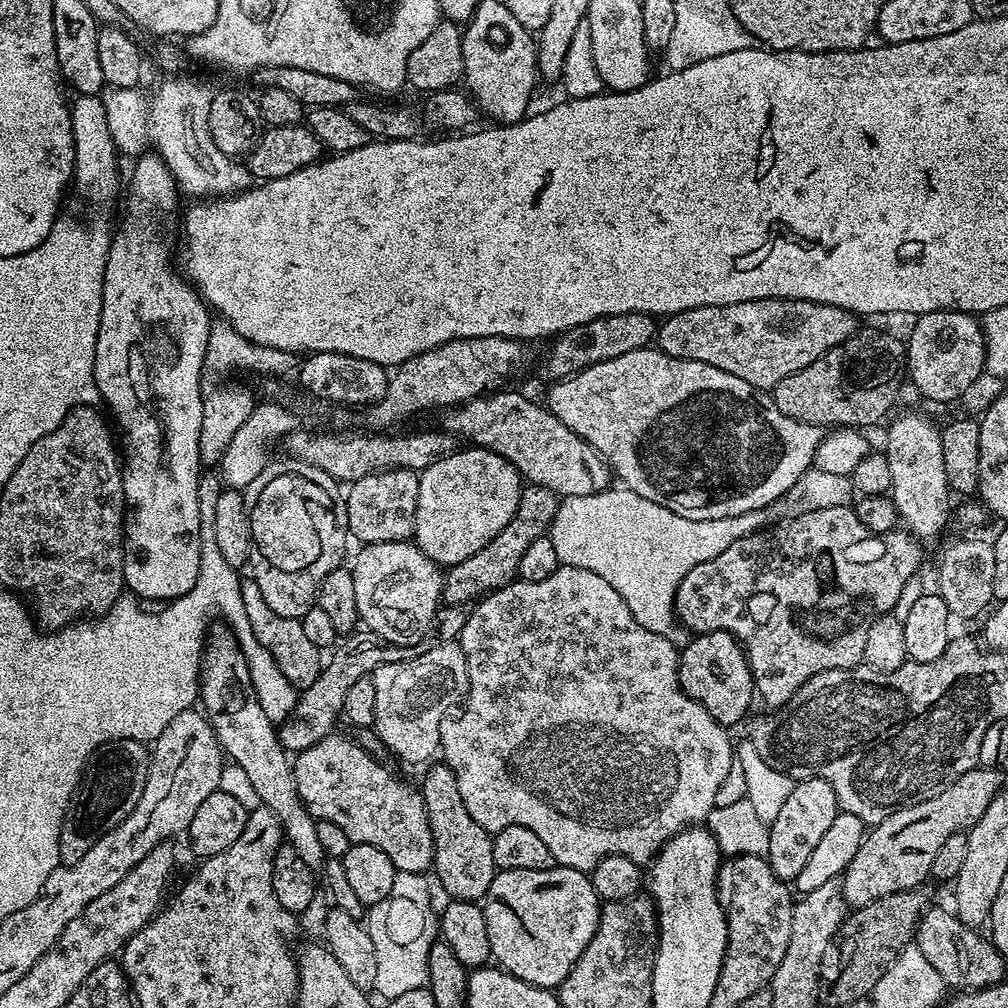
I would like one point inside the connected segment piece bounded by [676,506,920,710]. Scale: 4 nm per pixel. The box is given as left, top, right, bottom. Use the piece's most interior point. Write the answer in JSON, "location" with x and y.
{"location":[800,597]}

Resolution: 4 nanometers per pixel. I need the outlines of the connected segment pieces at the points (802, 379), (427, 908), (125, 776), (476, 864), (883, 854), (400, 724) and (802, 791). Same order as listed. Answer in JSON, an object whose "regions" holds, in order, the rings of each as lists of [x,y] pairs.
{"regions":[[[[857,331],[856,335],[843,340],[838,346],[826,350],[810,366],[802,366],[794,374],[782,378],[770,393],[778,410],[795,420],[817,426],[841,426],[844,428],[866,429],[867,424],[876,424],[896,404],[900,383],[906,380],[906,344],[903,339],[891,336],[888,332]]],[[[397,872],[394,878],[394,886],[390,889],[390,894],[386,894],[386,898],[382,898],[382,902],[371,905],[366,912],[366,927],[370,934],[370,939],[374,941],[374,950],[378,961],[378,982],[375,991],[384,995],[385,1001],[398,998],[398,994],[403,994],[405,990],[418,990],[425,987],[428,983],[428,959],[430,958],[430,950],[438,943],[438,908],[432,905],[432,892],[428,889],[428,884],[424,881],[425,877],[418,872]]],[[[112,740],[93,752],[80,778],[80,785],[64,811],[58,838],[61,865],[73,864],[111,828],[116,828],[138,806],[148,781],[150,748],[143,740]]],[[[443,762],[436,763],[431,765],[433,768],[425,774],[424,784],[422,783],[424,812],[428,815],[428,825],[432,831],[432,868],[444,887],[445,897],[480,902],[490,890],[490,882],[498,871],[494,862],[492,836],[486,830],[482,830],[482,826],[474,822],[474,818],[470,818],[470,810],[466,810],[466,802],[462,802],[462,793],[458,790],[458,778],[454,778],[454,770],[450,770]]],[[[974,767],[934,798],[896,809],[873,825],[842,873],[840,885],[845,903],[857,908],[874,898],[923,885],[920,883],[930,876],[934,857],[948,836],[970,828],[1001,791],[998,773],[996,768]]],[[[459,643],[436,644],[430,650],[426,650],[426,654],[418,654],[418,658],[413,660],[380,664],[371,677],[374,682],[376,739],[385,749],[389,748],[398,759],[405,760],[408,764],[420,764],[428,759],[431,761],[431,756],[440,752],[442,722],[468,695],[468,667]]],[[[822,778],[795,781],[781,813],[769,825],[769,849],[765,857],[776,877],[785,882],[795,881],[838,812],[837,796],[830,782]]]]}

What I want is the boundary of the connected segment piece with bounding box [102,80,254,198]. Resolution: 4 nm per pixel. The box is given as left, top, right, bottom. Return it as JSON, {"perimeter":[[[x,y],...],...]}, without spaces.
{"perimeter":[[[168,80],[153,96],[140,92],[139,87],[110,88],[105,87],[102,99],[106,106],[106,122],[110,125],[110,138],[114,138],[117,153],[124,152],[134,158],[145,150],[151,149],[155,155],[166,162],[170,174],[176,179],[176,187],[181,193],[192,198],[223,198],[235,196],[246,188],[253,187],[254,177],[247,163],[237,162],[225,152],[214,146],[214,138],[208,129],[207,119],[196,120],[196,86],[190,80]]]}

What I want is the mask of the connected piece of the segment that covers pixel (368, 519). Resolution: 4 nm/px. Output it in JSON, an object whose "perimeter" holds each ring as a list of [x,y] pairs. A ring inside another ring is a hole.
{"perimeter":[[[393,468],[387,472],[371,472],[351,481],[346,488],[346,511],[348,513],[348,530],[353,541],[360,540],[361,545],[395,540],[411,541],[416,530],[416,507],[420,478],[409,468]]]}

